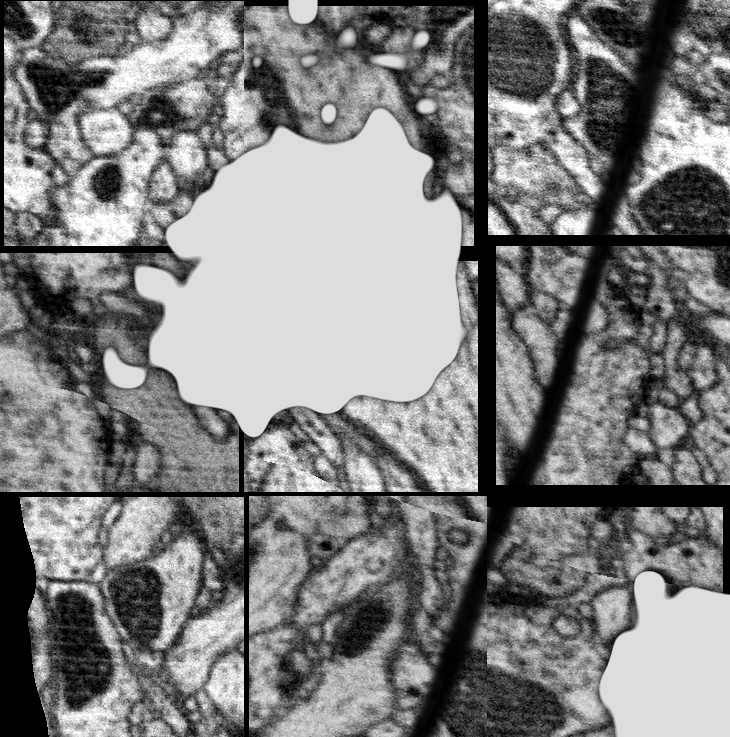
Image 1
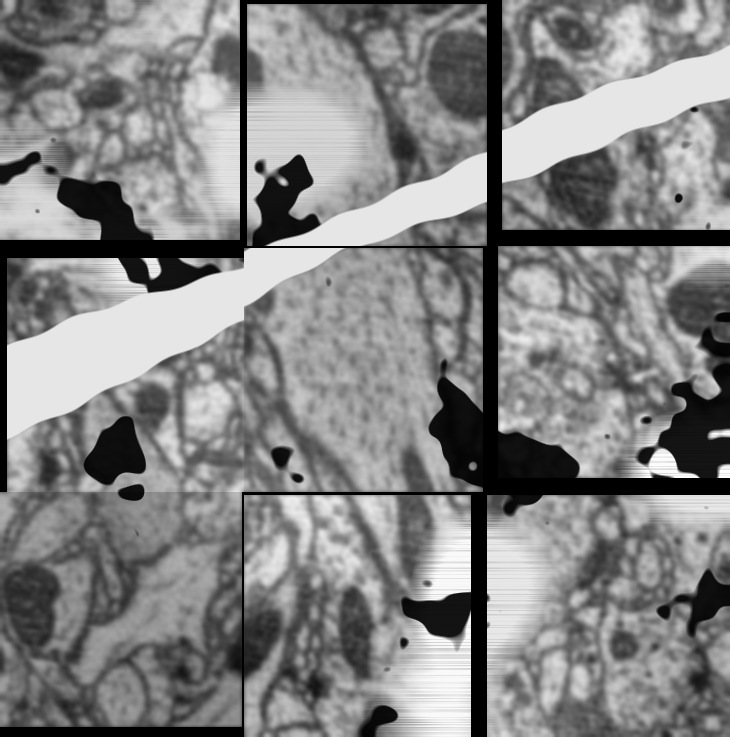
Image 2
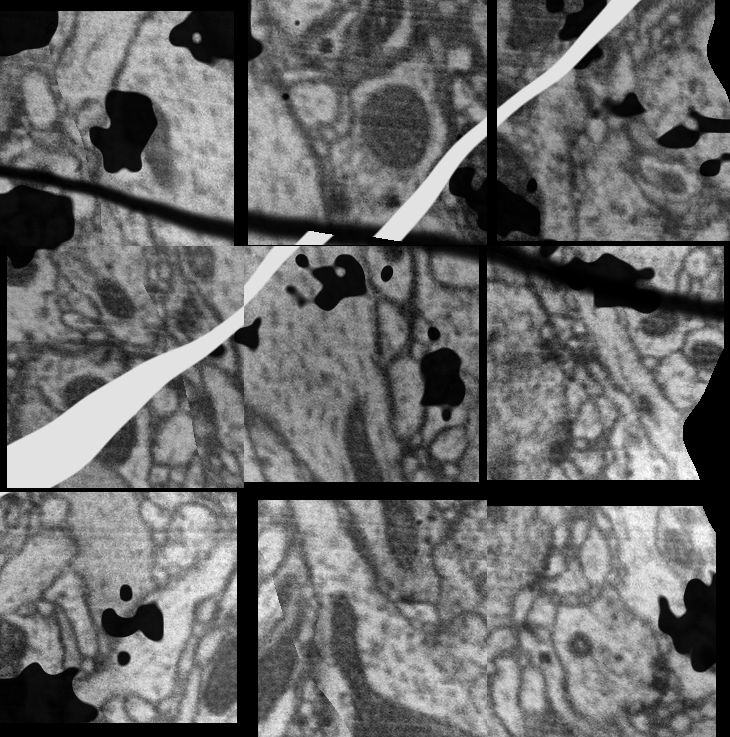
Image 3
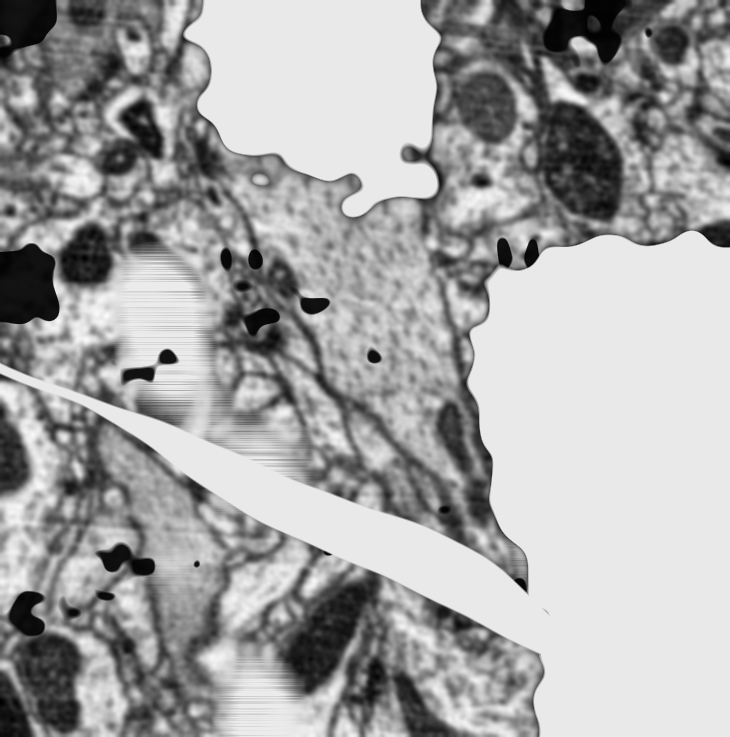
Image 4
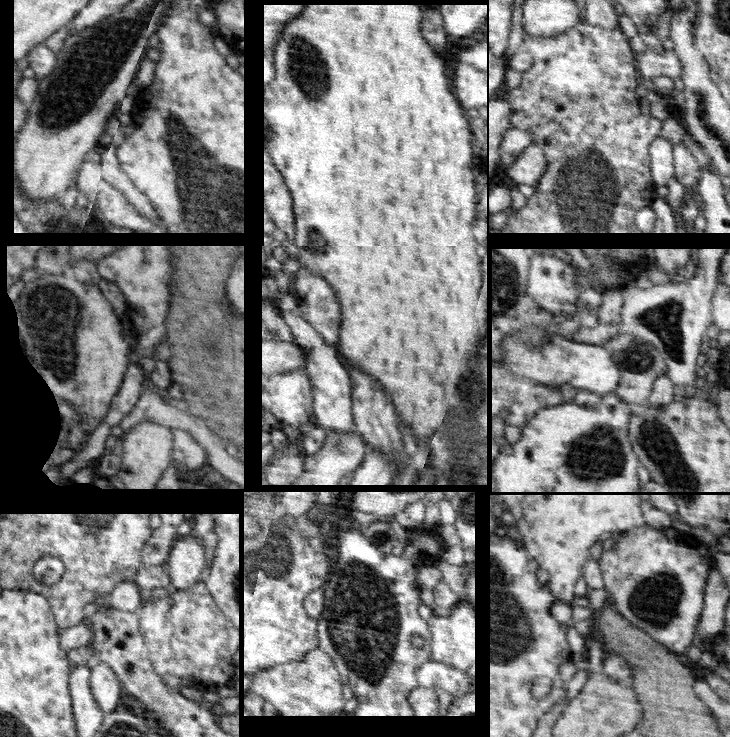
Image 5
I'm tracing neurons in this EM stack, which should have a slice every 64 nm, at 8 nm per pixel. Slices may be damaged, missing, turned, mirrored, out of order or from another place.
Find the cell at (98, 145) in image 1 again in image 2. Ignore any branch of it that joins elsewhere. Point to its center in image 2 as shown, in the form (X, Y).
(61, 109)

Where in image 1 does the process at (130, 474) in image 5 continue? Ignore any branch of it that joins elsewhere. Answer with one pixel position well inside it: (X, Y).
(234, 686)

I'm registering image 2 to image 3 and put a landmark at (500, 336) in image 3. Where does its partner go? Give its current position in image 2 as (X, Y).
(563, 356)

